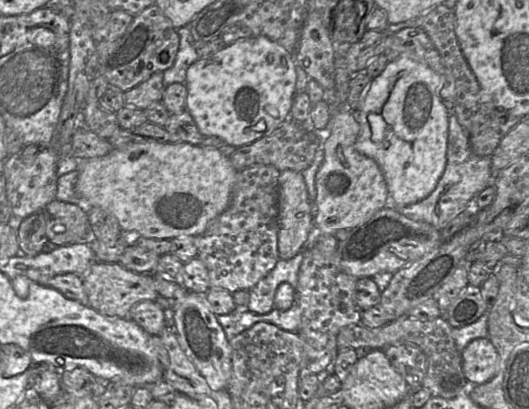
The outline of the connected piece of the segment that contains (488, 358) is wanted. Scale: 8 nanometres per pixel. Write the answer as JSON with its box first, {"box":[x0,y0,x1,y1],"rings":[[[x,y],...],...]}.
{"box":[462,338,498,385],"rings":[[[477,338],[462,352],[462,367],[471,385],[491,381],[498,373],[498,352],[489,338]]]}

